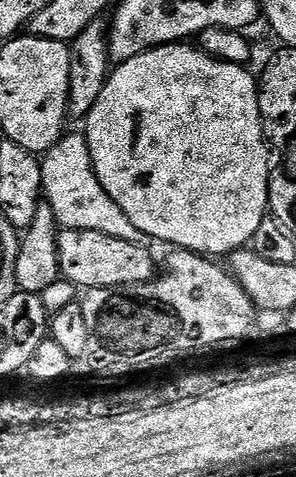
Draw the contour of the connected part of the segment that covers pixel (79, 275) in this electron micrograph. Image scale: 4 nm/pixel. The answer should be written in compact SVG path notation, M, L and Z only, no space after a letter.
M86 228L61 231L60 275L84 290L93 288L119 289L125 284L143 284L157 275L157 257L135 239L123 240Z

